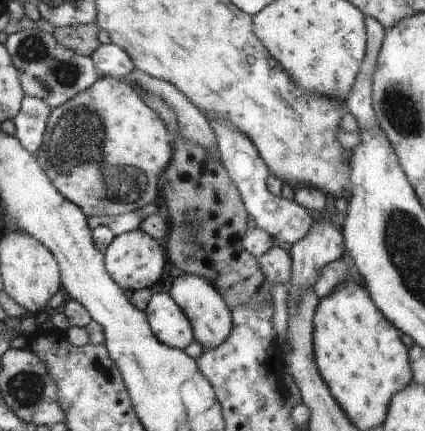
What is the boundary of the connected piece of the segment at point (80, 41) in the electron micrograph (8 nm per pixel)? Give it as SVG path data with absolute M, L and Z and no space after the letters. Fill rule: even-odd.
M96 22L76 27L54 27L51 31L61 46L74 50L80 55L90 57L100 45L97 39L100 28Z

